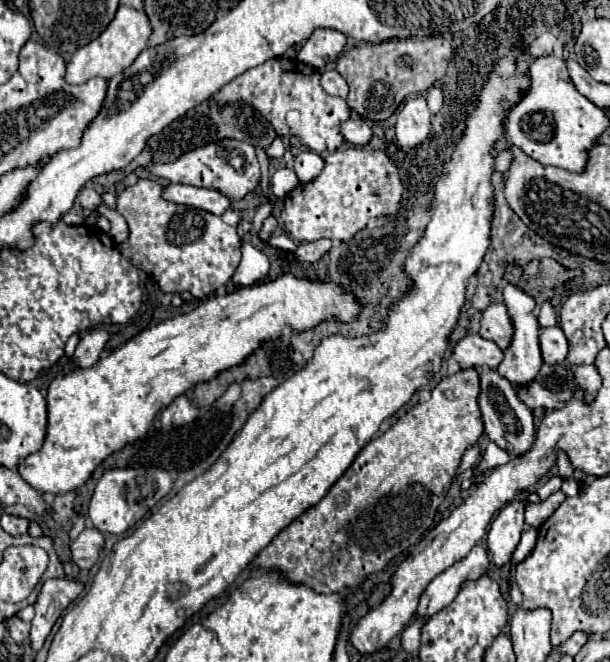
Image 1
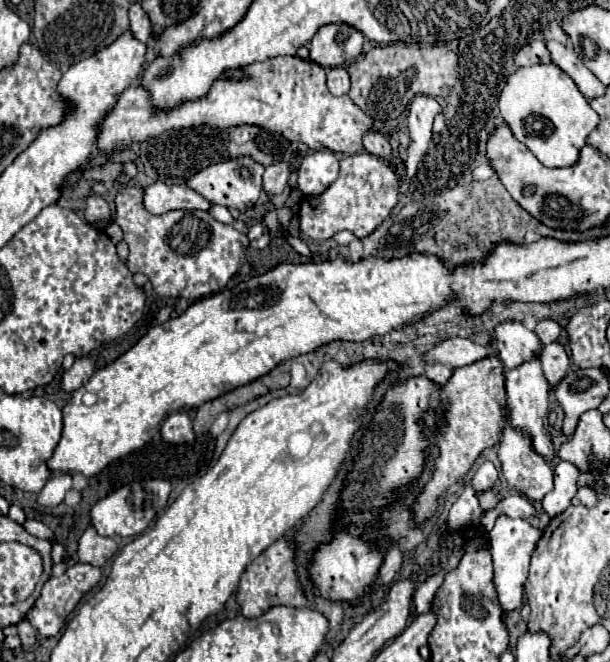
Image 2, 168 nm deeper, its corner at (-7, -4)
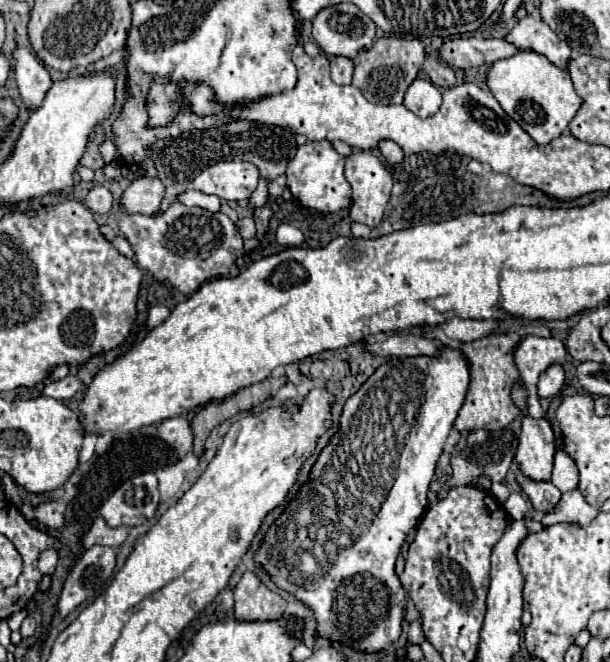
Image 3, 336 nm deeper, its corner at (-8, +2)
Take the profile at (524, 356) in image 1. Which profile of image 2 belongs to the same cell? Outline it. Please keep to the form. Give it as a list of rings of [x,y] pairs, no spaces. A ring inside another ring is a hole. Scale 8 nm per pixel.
[[[533,358],[525,364],[521,364],[515,370],[507,370],[505,372],[505,380],[507,380],[507,406],[511,410],[509,418],[511,418],[511,426],[521,430],[523,434],[527,434],[531,438],[531,448],[543,456],[545,462],[553,462],[555,458],[555,448],[551,442],[551,434],[549,428],[545,426],[545,418],[549,414],[547,406],[549,406],[549,384],[541,372],[541,362],[539,358]]]

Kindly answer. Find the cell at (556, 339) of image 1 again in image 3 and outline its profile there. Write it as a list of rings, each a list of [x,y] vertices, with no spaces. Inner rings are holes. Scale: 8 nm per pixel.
[[[552,364],[548,370],[540,374],[538,380],[538,396],[540,398],[554,398],[560,394],[564,386],[564,368],[560,364]]]

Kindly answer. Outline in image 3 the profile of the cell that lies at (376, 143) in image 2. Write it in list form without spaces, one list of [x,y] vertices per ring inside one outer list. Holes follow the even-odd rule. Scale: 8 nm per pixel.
[[[382,140],[382,142],[378,144],[378,150],[382,152],[382,156],[384,156],[390,164],[400,164],[402,158],[404,158],[402,148],[400,148],[396,142],[392,142],[392,140]]]

